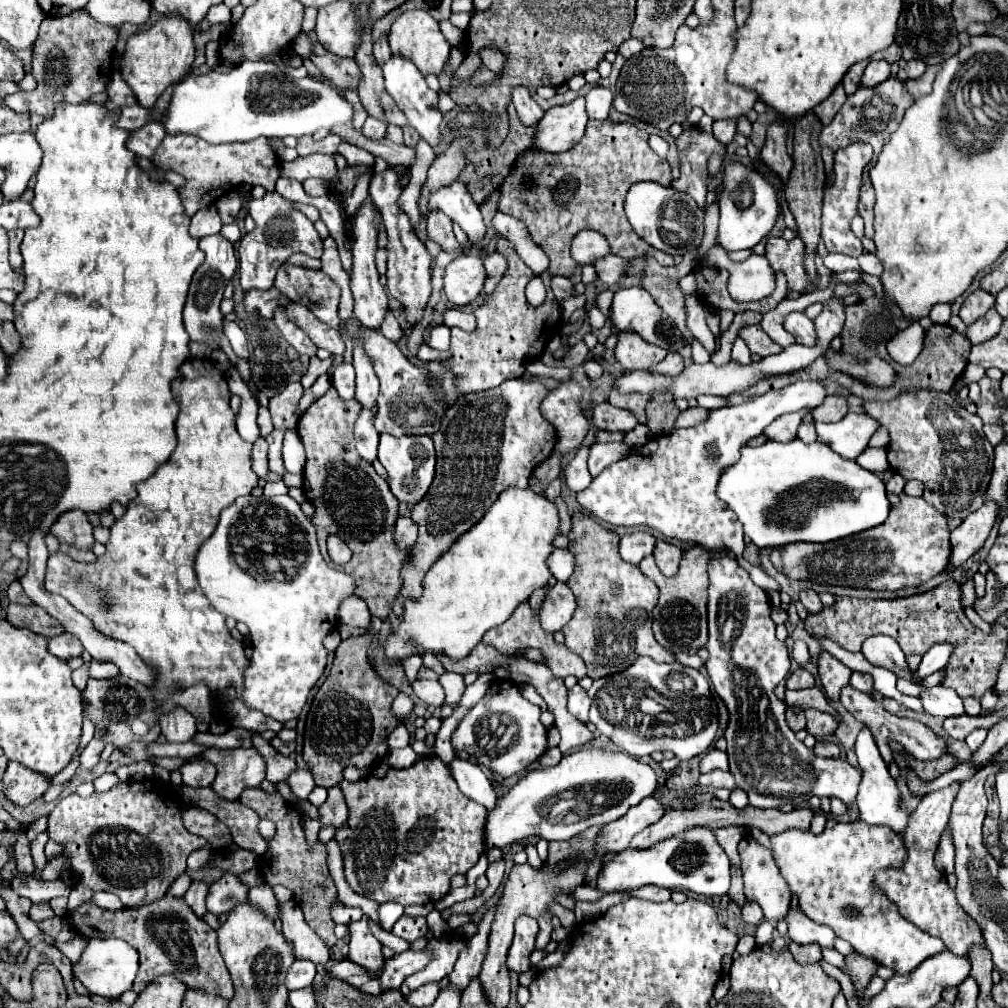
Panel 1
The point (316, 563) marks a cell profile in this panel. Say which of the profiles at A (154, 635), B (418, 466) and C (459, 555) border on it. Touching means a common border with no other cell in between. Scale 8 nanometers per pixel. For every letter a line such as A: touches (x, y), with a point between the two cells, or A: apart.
A: touches (196, 554)
B: apart
C: apart

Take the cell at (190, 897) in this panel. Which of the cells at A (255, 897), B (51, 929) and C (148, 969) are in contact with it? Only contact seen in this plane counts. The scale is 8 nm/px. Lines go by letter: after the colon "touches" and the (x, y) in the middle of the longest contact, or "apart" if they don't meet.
A: apart
B: apart
C: touches (191, 908)

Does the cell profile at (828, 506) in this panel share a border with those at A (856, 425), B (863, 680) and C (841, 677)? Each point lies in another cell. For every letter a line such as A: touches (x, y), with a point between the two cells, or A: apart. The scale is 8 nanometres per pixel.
A: touches (834, 451)
B: apart
C: apart

